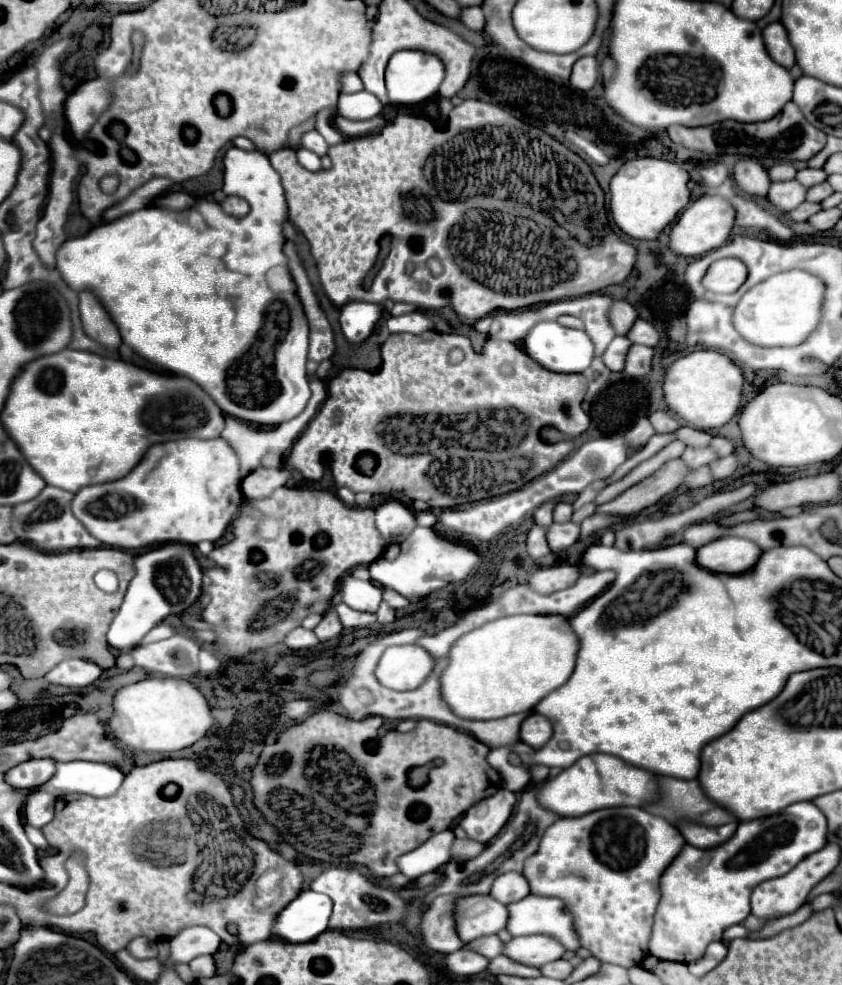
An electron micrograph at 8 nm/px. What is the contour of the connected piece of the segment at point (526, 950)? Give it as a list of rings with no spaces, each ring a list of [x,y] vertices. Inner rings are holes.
[[[529,935],[529,937],[515,937],[509,943],[505,943],[503,953],[515,961],[523,961],[525,965],[541,967],[545,963],[561,959],[567,949],[565,945],[551,937],[551,935]]]

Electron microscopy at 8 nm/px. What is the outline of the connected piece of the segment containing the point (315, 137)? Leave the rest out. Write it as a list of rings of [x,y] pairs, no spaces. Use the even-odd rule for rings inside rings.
[[[307,131],[301,137],[301,145],[313,153],[317,153],[319,157],[325,157],[329,151],[329,143],[317,133],[317,131]]]

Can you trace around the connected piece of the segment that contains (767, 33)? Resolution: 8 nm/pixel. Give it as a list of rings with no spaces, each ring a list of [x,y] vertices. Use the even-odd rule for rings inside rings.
[[[771,23],[763,29],[763,39],[767,45],[769,55],[783,67],[793,67],[795,65],[795,49],[789,43],[787,31],[783,27],[783,23]]]

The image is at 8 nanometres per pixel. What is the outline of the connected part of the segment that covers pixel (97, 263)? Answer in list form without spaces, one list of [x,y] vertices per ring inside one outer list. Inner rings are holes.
[[[232,146],[223,159],[223,165],[223,191],[247,199],[251,211],[245,217],[231,217],[211,197],[203,197],[210,195],[196,196],[196,203],[185,213],[186,221],[181,219],[184,212],[157,209],[156,206],[147,207],[156,196],[171,187],[169,179],[154,178],[139,187],[137,193],[131,195],[133,199],[127,197],[107,209],[107,223],[95,227],[83,237],[65,241],[57,249],[57,269],[61,273],[61,279],[73,291],[95,291],[95,295],[103,301],[105,309],[111,313],[113,321],[119,325],[123,341],[131,349],[141,353],[157,367],[167,369],[175,375],[189,377],[191,381],[201,385],[223,409],[223,413],[241,421],[275,427],[283,421],[297,417],[311,397],[305,367],[309,349],[309,325],[303,313],[303,305],[295,293],[296,285],[288,269],[287,257],[283,253],[283,223],[287,221],[289,211],[281,177],[271,167],[267,155]],[[265,345],[276,345],[276,349],[273,349],[273,363],[269,367],[265,367]]]

